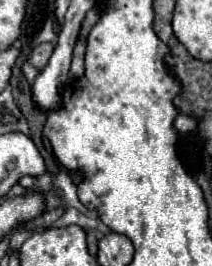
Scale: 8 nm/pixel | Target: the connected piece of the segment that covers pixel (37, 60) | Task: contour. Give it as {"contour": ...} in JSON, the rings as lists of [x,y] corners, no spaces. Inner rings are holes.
{"contour":[[[39,43],[37,47],[33,47],[29,61],[35,69],[43,69],[47,65],[51,53],[53,53],[53,43]]]}

